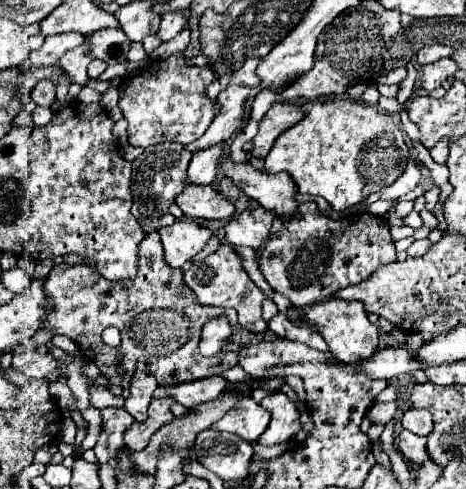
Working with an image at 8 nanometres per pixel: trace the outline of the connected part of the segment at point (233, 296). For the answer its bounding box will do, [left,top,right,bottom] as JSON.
[184,243,268,333]

